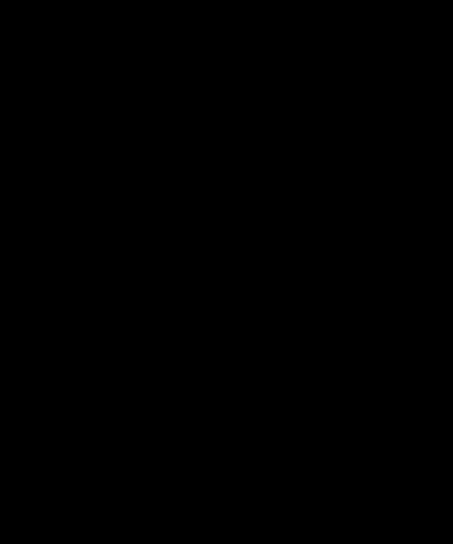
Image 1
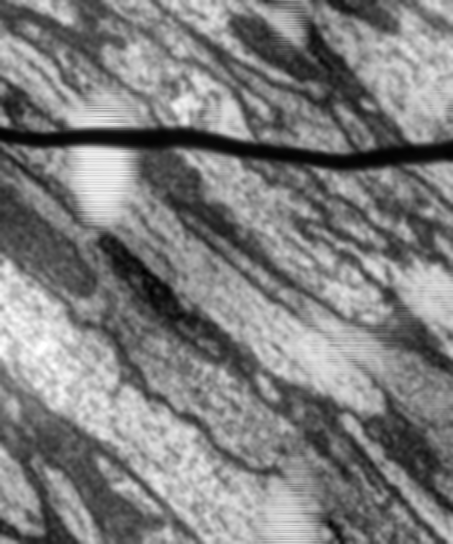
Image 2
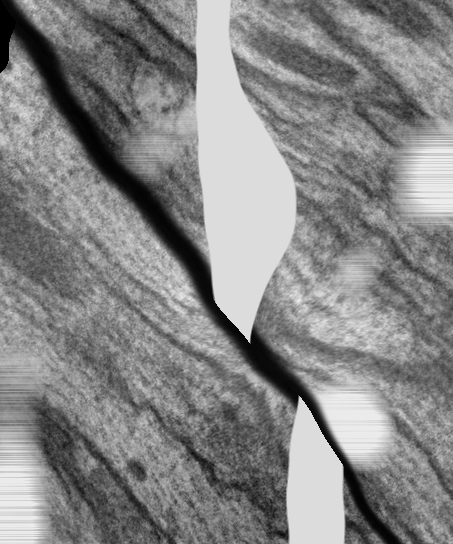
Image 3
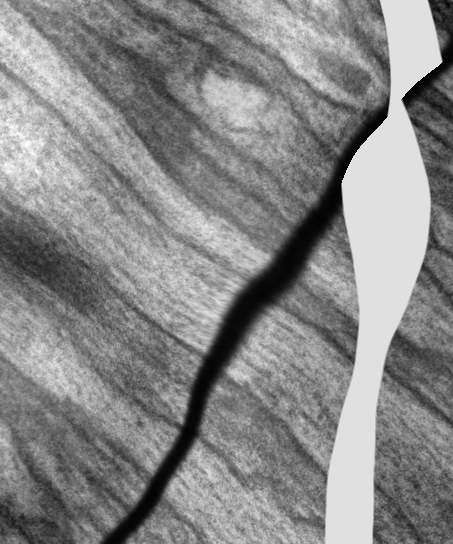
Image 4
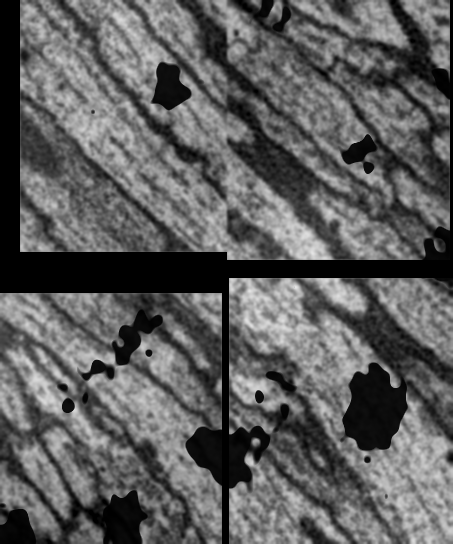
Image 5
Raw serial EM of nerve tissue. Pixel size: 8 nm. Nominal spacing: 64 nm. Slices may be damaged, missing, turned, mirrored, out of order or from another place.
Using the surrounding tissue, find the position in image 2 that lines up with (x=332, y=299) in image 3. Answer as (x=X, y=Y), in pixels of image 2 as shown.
(x=331, y=266)

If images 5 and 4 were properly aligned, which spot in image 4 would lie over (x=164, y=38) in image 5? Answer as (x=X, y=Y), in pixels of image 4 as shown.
(x=139, y=131)

